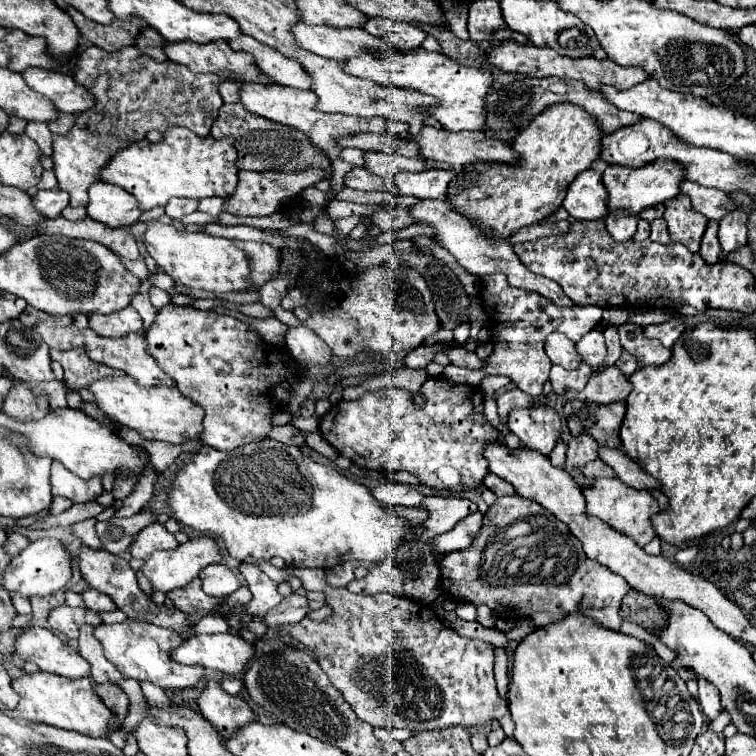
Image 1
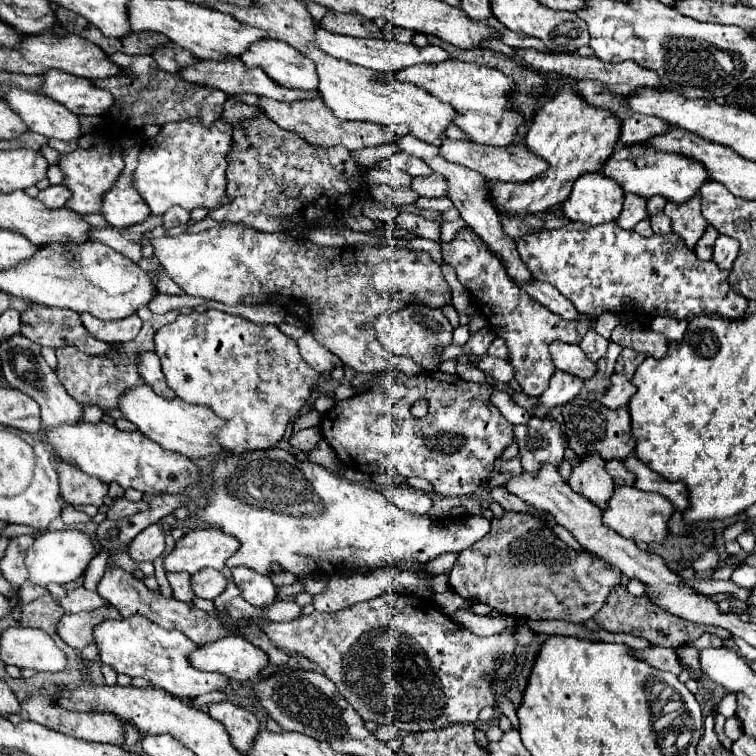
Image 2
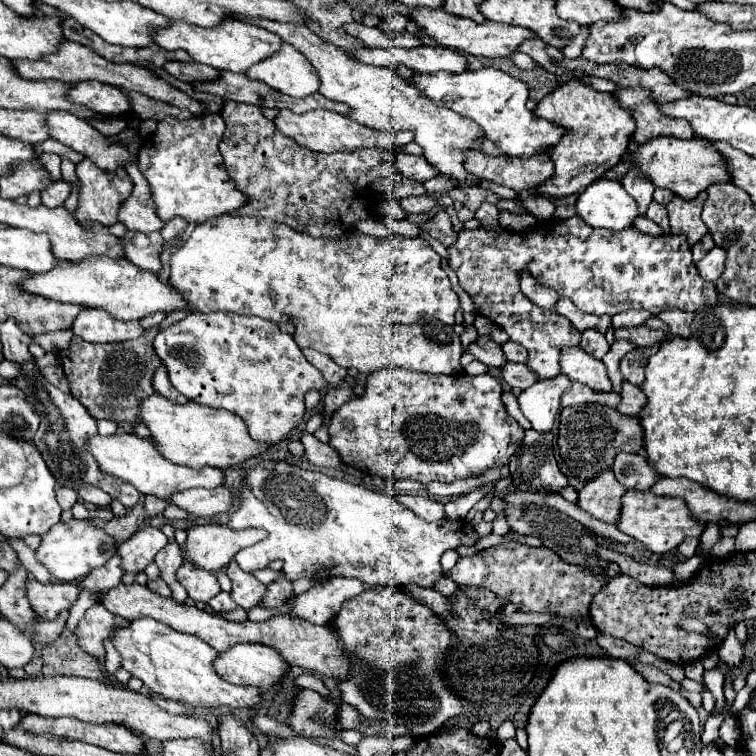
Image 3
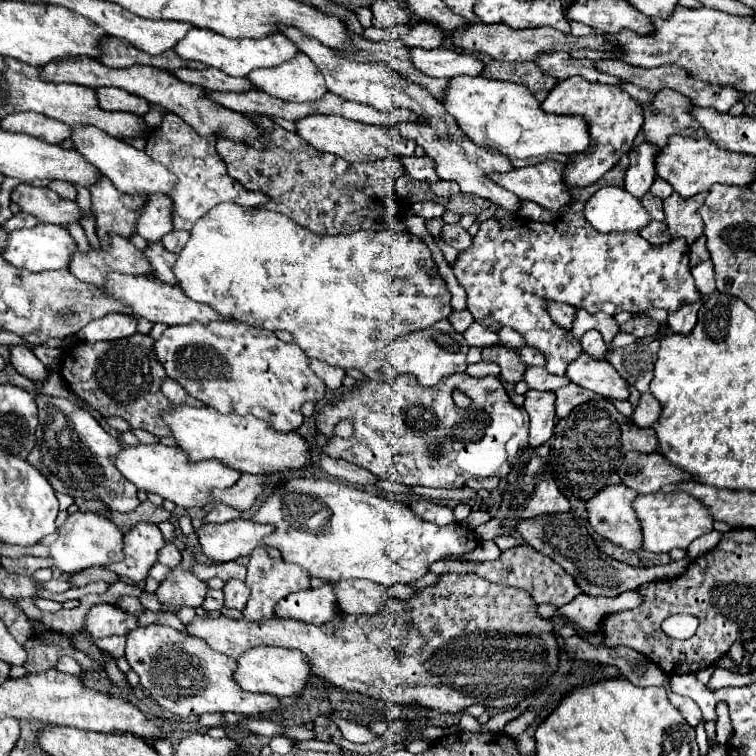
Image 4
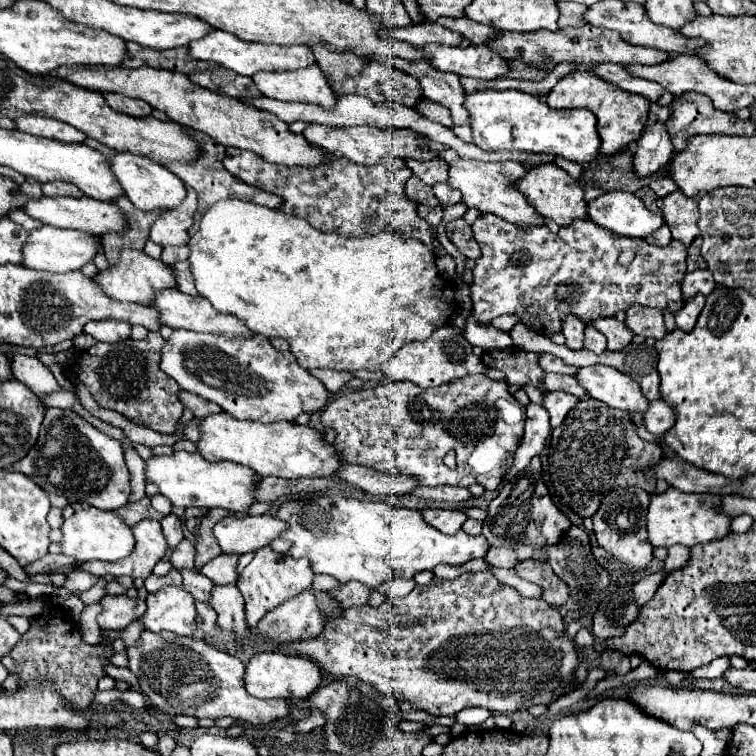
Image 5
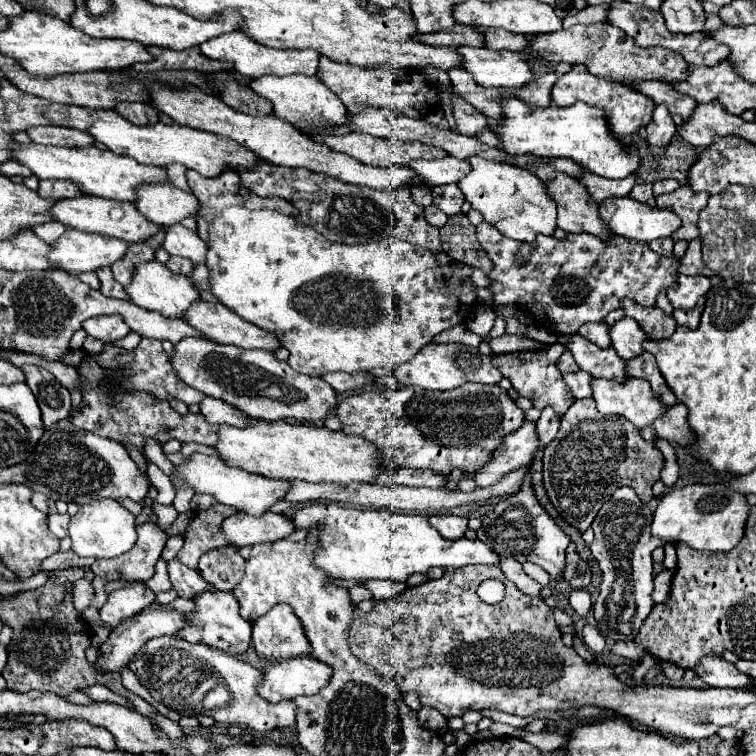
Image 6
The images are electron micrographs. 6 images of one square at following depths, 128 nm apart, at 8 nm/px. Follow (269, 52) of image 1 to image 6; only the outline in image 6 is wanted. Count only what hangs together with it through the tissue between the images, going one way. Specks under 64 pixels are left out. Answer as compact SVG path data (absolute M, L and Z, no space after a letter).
M260 76L250 82L250 88L268 98L274 104L274 114L282 120L288 120L290 124L298 128L306 126L342 126L348 112L344 104L338 100L338 96L326 86L320 84L316 76Z

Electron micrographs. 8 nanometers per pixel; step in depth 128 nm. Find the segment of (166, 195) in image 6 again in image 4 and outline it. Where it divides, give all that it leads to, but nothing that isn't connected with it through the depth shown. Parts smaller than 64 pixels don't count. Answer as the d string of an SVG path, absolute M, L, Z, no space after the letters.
M86 124L74 126L70 140L74 142L76 152L82 154L92 166L96 166L102 176L110 178L112 184L122 192L128 192L128 194L152 194L152 192L168 194L168 188L172 188L172 184L176 182L172 172L168 172L162 164L158 164L150 156L146 156L146 152L136 150L130 144L126 144L118 138L112 138L94 126L86 126Z

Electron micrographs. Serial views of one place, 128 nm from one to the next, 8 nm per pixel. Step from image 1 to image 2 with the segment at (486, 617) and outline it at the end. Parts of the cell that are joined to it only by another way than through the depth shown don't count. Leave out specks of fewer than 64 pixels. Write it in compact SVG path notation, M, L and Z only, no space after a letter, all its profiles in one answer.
M448 590L441 594L436 594L434 598L436 603L442 607L443 613L450 617L454 615L454 612L457 609L470 608L472 606L470 601L463 599L452 590Z

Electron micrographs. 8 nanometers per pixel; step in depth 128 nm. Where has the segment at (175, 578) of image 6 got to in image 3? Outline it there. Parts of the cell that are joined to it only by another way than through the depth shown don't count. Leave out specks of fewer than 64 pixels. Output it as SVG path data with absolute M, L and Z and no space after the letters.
M220 592L220 594L216 594L210 602L210 608L212 610L216 610L216 612L222 612L222 610L236 610L238 608L238 604L236 602L232 602L232 596L228 594L228 592Z

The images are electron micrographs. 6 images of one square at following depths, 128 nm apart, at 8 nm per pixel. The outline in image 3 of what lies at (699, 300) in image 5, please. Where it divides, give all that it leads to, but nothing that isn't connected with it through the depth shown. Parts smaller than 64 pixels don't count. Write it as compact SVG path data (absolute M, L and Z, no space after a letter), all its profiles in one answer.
M672 310L672 312L660 312L658 318L668 324L672 336L680 336L680 338L688 338L690 336L690 322L692 322L694 314Z

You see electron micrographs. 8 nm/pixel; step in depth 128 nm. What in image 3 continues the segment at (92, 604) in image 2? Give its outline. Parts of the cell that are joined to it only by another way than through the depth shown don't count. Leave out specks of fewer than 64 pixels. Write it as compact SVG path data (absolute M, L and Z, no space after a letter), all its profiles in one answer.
M36 580L28 582L28 598L30 606L38 616L54 620L60 612L70 610L78 598L76 584L40 584Z

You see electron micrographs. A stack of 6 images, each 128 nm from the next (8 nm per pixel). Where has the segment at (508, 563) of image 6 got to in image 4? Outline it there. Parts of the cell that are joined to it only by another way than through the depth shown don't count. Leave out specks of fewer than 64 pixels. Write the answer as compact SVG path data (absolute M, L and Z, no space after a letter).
M484 542L482 546L478 546L474 552L468 552L463 556L459 557L461 561L492 561L492 558L496 558L500 554L500 548L494 544L494 542Z

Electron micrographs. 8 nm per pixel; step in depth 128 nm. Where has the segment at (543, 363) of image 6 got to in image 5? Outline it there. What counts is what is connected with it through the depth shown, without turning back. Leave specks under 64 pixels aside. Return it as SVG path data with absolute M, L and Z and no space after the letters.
M518 348L494 350L482 354L484 364L498 368L506 374L506 382L520 388L522 384L540 386L544 378L544 370L538 366L538 354L524 352Z

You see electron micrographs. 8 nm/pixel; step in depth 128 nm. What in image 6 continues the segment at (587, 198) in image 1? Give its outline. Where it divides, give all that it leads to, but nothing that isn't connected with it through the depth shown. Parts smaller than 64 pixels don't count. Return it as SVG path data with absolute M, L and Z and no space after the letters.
M630 196L606 198L598 208L600 220L604 220L614 234L638 242L672 236L672 232L680 226L680 218L674 212L650 208Z

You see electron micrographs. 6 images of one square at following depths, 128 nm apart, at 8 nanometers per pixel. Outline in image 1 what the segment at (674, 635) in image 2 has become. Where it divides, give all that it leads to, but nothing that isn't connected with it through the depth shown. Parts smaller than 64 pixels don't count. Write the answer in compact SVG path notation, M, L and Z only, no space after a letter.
M630 590L622 600L622 618L628 618L646 630L654 632L658 626L664 626L664 614L660 606L638 590Z

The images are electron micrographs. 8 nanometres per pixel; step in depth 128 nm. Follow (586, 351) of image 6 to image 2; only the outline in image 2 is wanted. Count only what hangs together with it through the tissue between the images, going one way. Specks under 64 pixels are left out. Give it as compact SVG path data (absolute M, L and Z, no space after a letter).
M410 134L402 136L400 140L396 140L396 144L398 144L398 148L400 148L402 152L412 154L412 156L424 160L424 162L432 168L434 174L440 174L440 176L448 178L448 184L450 184L450 186L448 186L448 198L450 198L452 204L458 208L460 218L488 244L488 248L490 248L492 252L496 252L496 254L502 258L502 262L504 262L508 274L510 274L514 280L518 280L518 282L530 280L532 276L530 276L526 264L524 264L524 262L520 260L520 256L518 256L516 242L514 242L510 236L506 236L506 234L502 232L502 224L500 224L498 212L496 212L494 204L492 204L490 198L488 198L486 178L480 176L478 172L472 172L472 170L468 170L468 168L464 168L464 166L458 166L458 164L452 164L452 162L444 160L444 158L438 154L438 148L436 148L436 146L432 146L432 144L424 142L424 140L416 140L416 138L412 138Z

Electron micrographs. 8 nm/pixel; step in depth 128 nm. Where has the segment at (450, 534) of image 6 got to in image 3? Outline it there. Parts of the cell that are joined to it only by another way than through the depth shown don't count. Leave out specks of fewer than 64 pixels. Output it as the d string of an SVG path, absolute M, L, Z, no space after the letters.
M400 494L396 496L396 500L410 508L416 516L428 520L428 522L434 522L434 520L442 520L444 518L444 506L442 502L436 502L432 498L424 498L424 496L414 496L414 494Z

